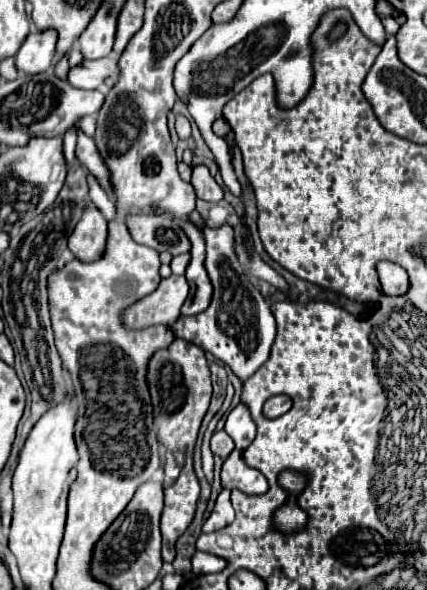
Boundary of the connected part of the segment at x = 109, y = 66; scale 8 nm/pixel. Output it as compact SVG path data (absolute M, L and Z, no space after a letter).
M112 56L94 62L82 62L80 66L70 68L68 72L70 84L74 88L84 90L96 90L110 76L118 76L118 60Z

